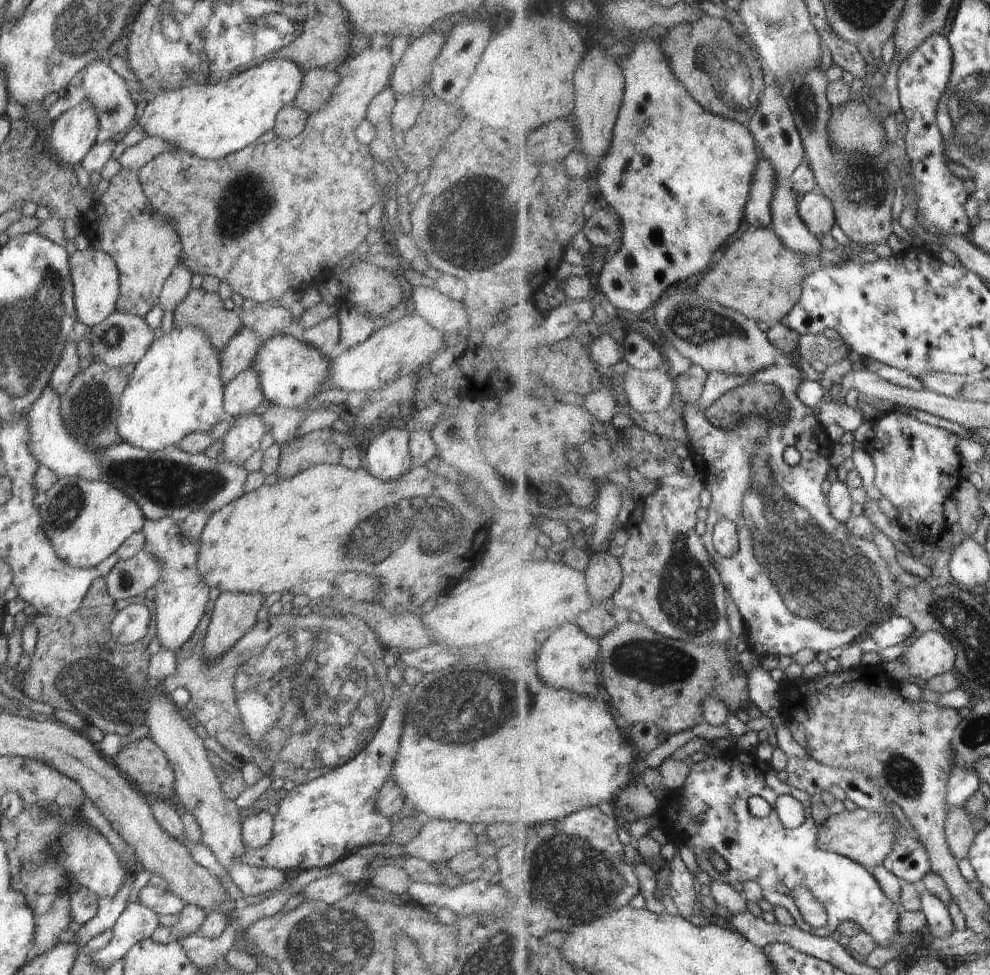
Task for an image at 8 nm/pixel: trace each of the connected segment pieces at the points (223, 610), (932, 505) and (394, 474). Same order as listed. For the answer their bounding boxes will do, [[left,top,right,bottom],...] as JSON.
[[204,592,264,660],[865,411,964,545],[366,423,412,480]]

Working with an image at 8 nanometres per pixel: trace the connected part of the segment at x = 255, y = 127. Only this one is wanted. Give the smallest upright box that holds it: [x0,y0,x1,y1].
[137,59,304,160]

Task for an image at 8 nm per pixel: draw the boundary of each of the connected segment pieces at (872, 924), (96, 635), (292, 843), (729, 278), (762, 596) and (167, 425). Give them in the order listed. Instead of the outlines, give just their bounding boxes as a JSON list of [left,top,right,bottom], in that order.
[[658,751,903,946],[14,577,161,740],[242,693,406,873],[697,227,811,327],[682,361,901,657],[118,326,227,452]]

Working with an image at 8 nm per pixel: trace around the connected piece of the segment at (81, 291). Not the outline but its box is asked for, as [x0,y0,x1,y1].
[69,247,119,328]

